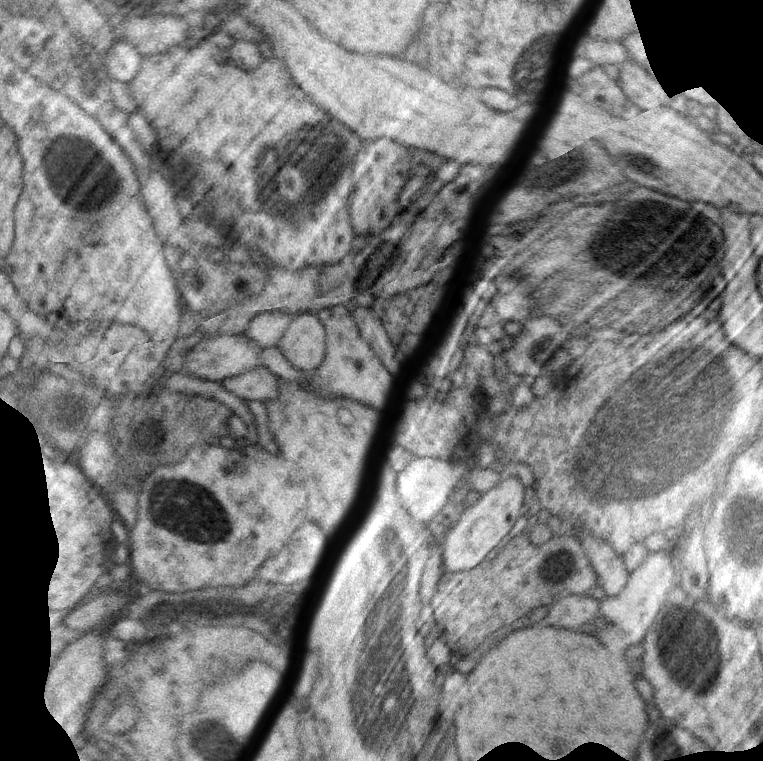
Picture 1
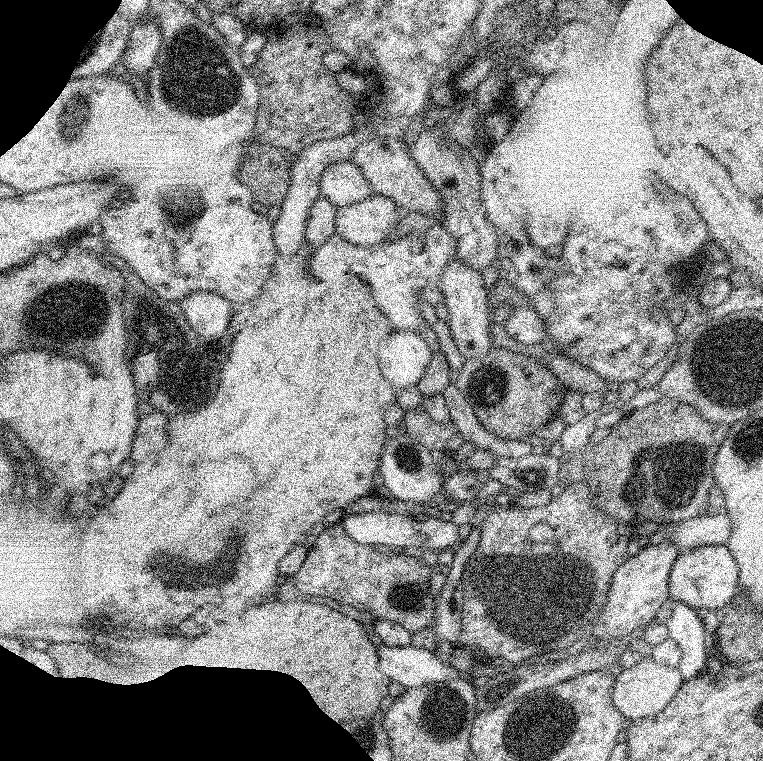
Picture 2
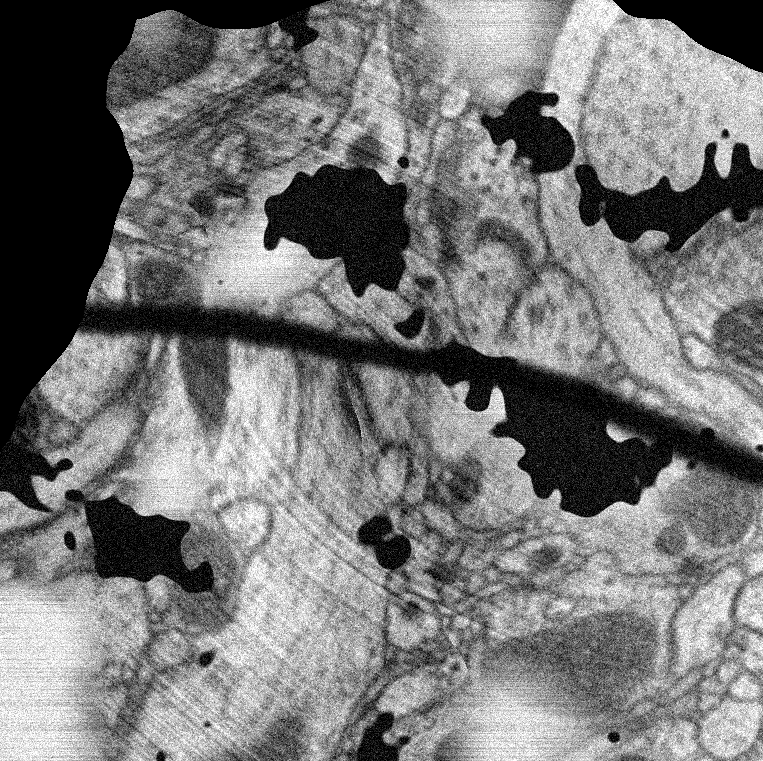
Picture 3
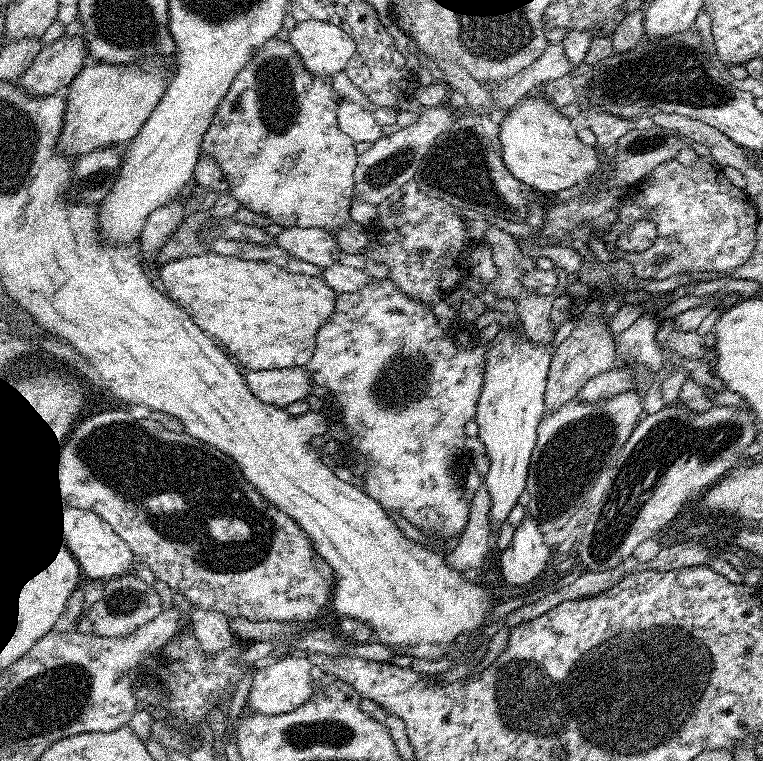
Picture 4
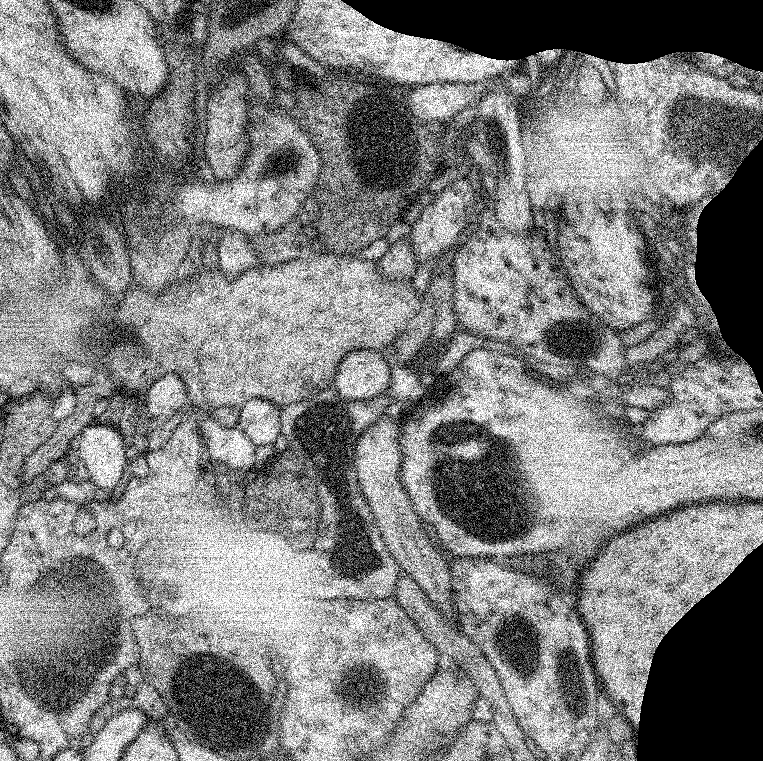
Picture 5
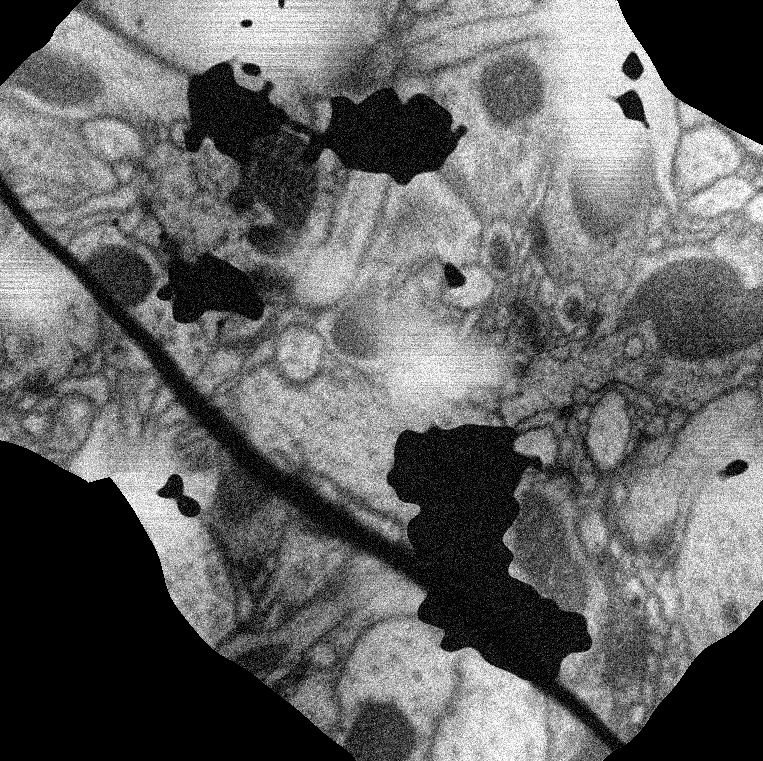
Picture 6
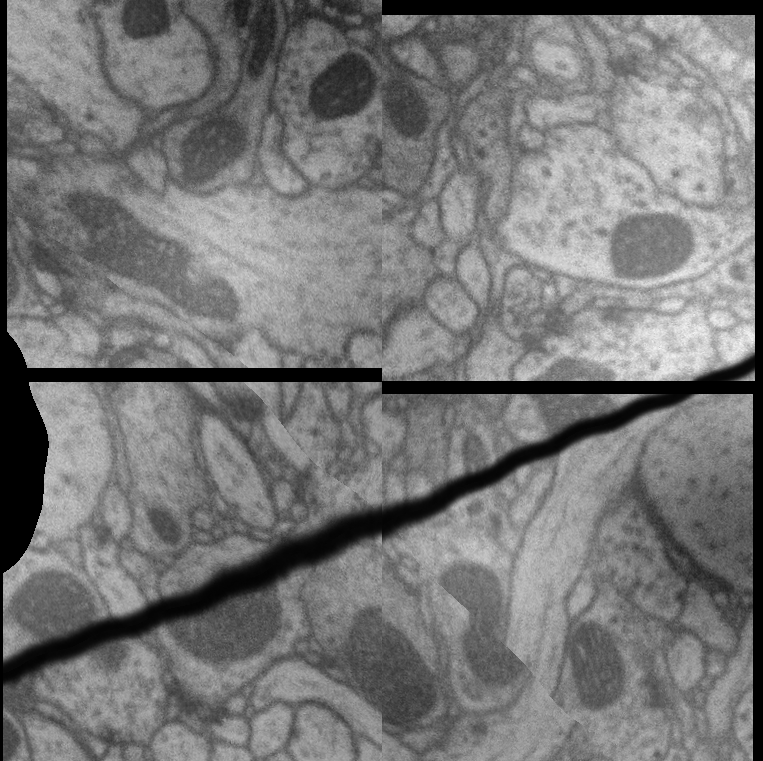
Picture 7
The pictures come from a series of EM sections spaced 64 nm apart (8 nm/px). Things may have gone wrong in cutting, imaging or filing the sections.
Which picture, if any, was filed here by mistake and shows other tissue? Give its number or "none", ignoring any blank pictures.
4

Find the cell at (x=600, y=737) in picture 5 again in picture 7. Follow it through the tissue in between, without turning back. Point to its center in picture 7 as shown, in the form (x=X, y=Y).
(x=685, y=662)

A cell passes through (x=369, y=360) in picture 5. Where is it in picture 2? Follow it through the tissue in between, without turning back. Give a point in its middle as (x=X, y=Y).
(x=372, y=220)

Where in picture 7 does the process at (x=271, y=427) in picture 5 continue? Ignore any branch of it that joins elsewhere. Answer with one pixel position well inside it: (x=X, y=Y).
(x=369, y=357)

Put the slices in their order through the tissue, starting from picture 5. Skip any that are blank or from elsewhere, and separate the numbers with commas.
5, 6, 7, 1, 3, 2

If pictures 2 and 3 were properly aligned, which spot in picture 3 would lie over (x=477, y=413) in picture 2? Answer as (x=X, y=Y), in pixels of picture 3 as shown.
(x=457, y=517)

